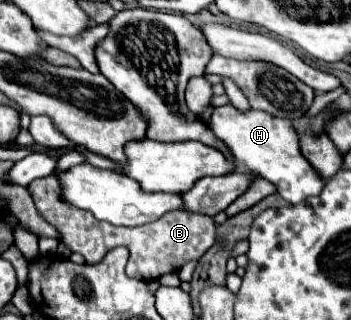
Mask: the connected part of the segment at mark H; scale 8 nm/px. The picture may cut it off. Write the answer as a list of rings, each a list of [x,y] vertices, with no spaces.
[[[223,105],[213,109],[207,125],[215,133],[215,137],[225,143],[235,161],[245,163],[249,171],[271,181],[285,201],[295,205],[299,201],[305,201],[309,195],[321,193],[325,181],[317,177],[317,173],[313,173],[309,161],[305,161],[305,157],[301,155],[299,135],[295,133],[295,129],[291,129],[291,121],[255,109],[249,109],[249,113],[241,113],[235,111],[231,105]]]

